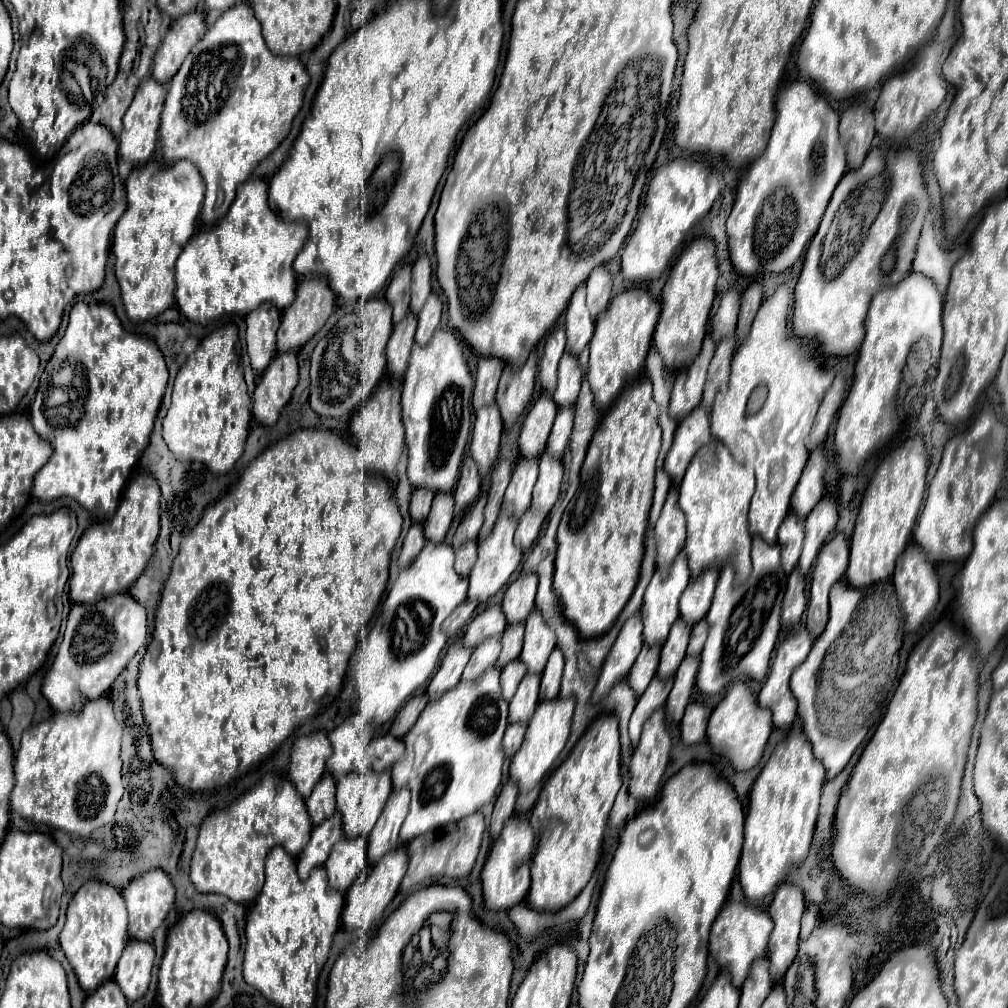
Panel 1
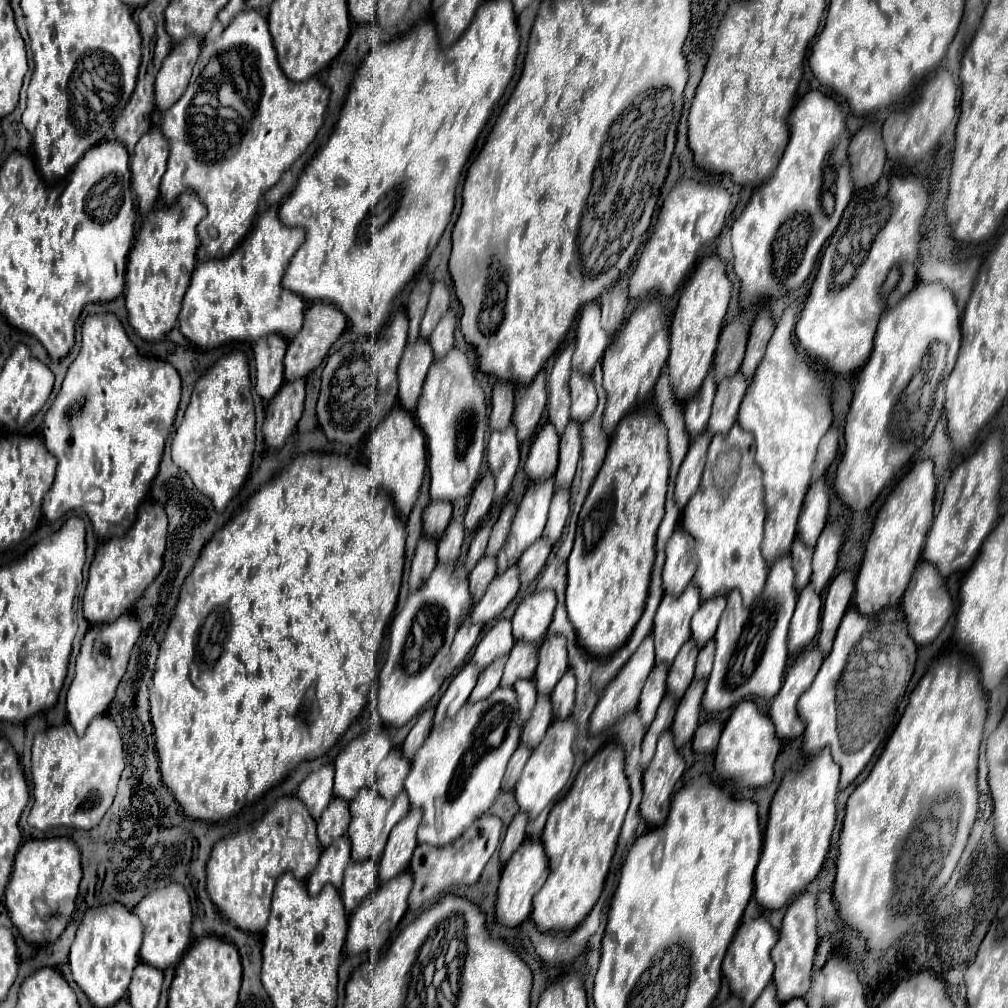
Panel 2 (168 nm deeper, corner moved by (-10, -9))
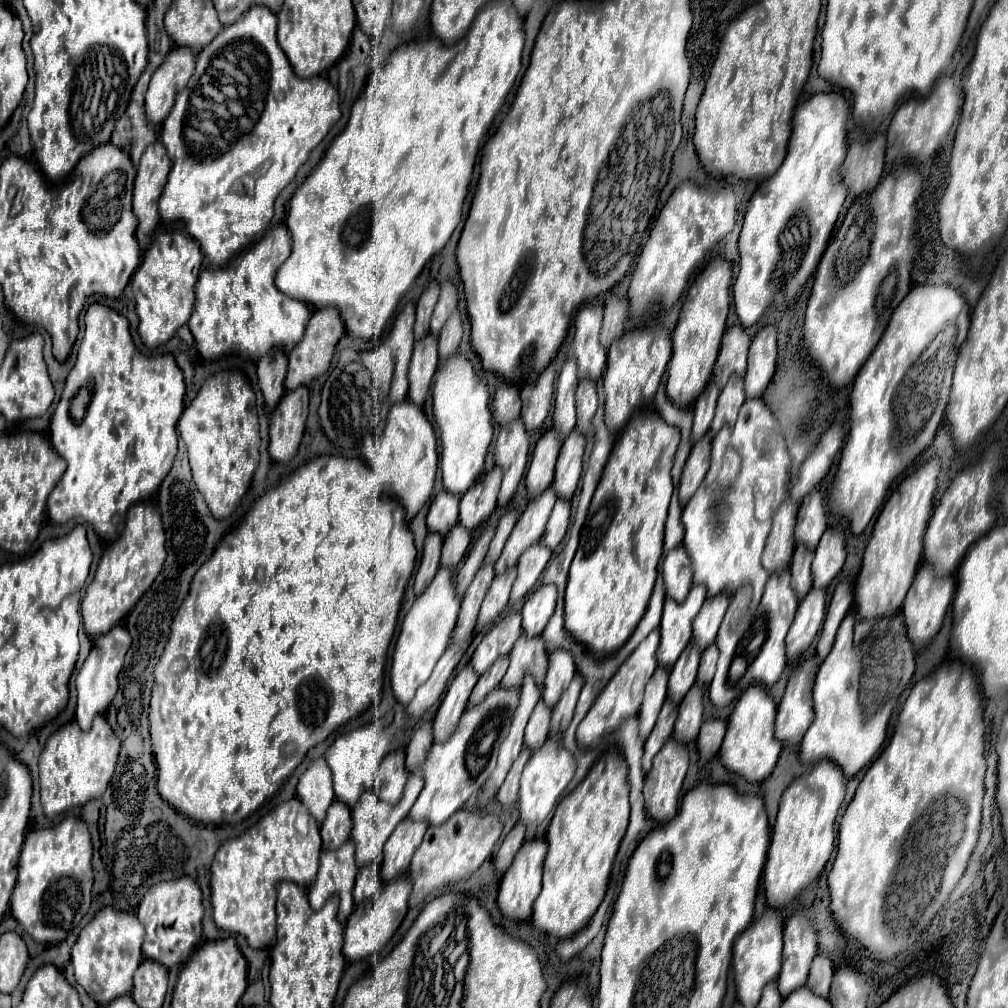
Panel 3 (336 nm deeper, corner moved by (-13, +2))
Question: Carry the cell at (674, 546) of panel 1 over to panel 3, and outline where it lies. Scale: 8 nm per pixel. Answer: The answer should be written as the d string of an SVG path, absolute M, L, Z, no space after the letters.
M683 545L671 549L663 561L663 579L665 579L665 593L671 599L685 599L689 589L693 587L693 569L687 551Z

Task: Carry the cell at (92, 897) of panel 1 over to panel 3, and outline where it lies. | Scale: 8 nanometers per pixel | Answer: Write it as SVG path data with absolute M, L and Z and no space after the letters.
M111 907L101 909L81 931L77 943L73 945L71 965L75 969L75 981L89 993L93 1001L107 1005L113 999L131 993L133 975L143 961L141 939L143 927L137 923L137 917L133 913L113 911Z

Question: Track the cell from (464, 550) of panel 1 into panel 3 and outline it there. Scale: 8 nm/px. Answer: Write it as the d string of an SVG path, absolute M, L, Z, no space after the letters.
M487 563L477 571L473 583L469 585L465 597L463 597L463 603L461 603L461 611L459 611L459 619L457 619L457 625L453 629L453 635L451 635L451 641L453 643L467 643L473 635L473 629L475 629L475 621L477 621L477 613L479 613L479 607L483 603L483 597L493 581L495 573L493 573L493 567L489 567Z

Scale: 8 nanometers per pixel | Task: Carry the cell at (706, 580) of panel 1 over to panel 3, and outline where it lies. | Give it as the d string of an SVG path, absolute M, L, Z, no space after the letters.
M717 595L713 599L707 599L701 611L697 613L697 619L693 619L693 641L701 649L707 649L709 645L715 643L727 605L729 605L729 595Z

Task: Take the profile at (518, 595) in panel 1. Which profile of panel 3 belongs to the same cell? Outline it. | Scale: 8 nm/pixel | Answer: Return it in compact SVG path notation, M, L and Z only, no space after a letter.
M541 585L527 597L521 615L523 615L523 631L529 637L537 637L543 633L549 617L555 611L555 599L557 599L555 585Z

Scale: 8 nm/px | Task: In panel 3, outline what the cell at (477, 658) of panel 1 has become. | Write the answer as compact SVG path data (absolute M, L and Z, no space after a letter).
M507 657L505 659L497 659L497 663L493 663L493 667L485 675L479 677L479 681L477 681L477 685L475 685L475 689L473 689L471 697L469 697L469 709L479 705L485 699L487 693L491 693L495 687L499 687L507 667L509 667L509 659Z

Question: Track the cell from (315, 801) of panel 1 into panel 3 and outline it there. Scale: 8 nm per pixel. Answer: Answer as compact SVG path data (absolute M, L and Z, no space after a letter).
M335 801L329 811L327 819L321 825L321 837L323 837L323 849L325 851L335 851L339 849L351 833L351 811L345 807L345 803Z

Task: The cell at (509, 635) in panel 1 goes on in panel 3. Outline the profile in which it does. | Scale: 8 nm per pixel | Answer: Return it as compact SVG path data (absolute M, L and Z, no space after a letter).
M525 633L517 639L513 645L513 651L509 655L511 665L507 669L507 675L503 677L503 687L521 687L525 675L533 675L537 679L537 685L543 685L545 673L547 673L547 651L541 637L527 637Z

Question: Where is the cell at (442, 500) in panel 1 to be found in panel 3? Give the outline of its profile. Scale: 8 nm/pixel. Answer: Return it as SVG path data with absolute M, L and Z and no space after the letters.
M461 525L453 527L453 531L449 531L449 535L445 537L441 565L443 567L457 567L459 561L465 557L469 543L471 543L469 531L465 527L461 527Z

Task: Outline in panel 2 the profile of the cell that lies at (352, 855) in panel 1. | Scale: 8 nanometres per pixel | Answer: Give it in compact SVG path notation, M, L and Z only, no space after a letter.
M374 860L350 862L350 866L344 872L340 888L346 910L352 912L358 906L358 902L362 902L362 898L376 888L376 884L378 884L378 864Z

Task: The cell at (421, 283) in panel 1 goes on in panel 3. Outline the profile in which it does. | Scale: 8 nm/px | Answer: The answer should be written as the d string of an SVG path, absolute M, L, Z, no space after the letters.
M443 283L441 285L441 295L439 295L433 319L431 319L431 333L433 335L441 333L445 321L455 311L455 307L457 307L457 289L451 283Z

